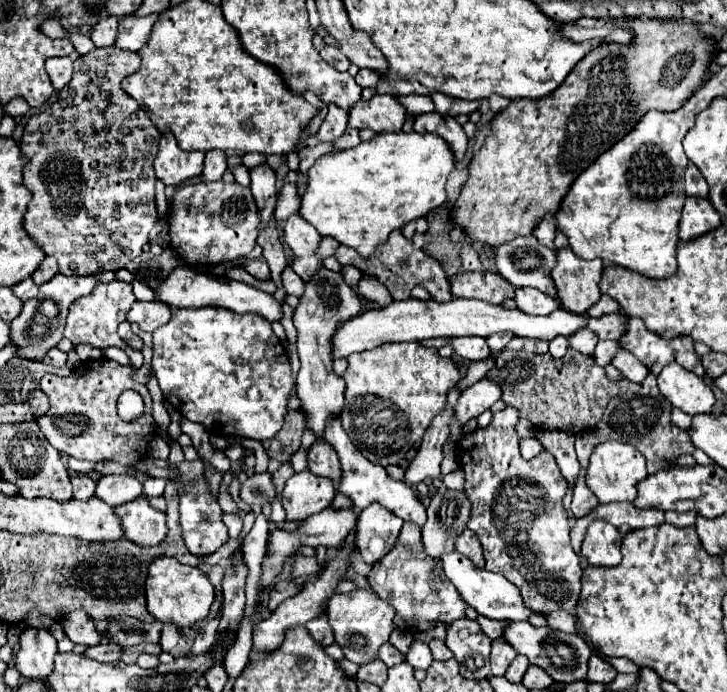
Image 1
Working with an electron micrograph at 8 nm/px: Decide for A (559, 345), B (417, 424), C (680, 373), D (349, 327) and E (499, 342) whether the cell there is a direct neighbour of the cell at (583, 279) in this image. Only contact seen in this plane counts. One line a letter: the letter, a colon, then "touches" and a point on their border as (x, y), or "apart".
A: apart
B: apart
C: apart
D: touches (570, 312)
E: apart

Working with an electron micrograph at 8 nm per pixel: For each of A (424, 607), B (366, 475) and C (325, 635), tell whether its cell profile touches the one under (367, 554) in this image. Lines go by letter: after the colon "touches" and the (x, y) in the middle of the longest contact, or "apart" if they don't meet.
A: touches (391, 547)
B: touches (385, 508)
C: apart

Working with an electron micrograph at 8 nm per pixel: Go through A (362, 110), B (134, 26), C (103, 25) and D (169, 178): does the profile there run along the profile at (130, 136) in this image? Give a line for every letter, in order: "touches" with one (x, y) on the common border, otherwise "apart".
A: apart
B: touches (125, 49)
C: touches (104, 46)
D: touches (155, 157)

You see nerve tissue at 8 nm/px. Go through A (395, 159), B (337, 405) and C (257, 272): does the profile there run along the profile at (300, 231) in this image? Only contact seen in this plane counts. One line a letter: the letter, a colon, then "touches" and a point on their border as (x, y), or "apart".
A: touches (309, 224)
B: touches (314, 278)
C: apart

